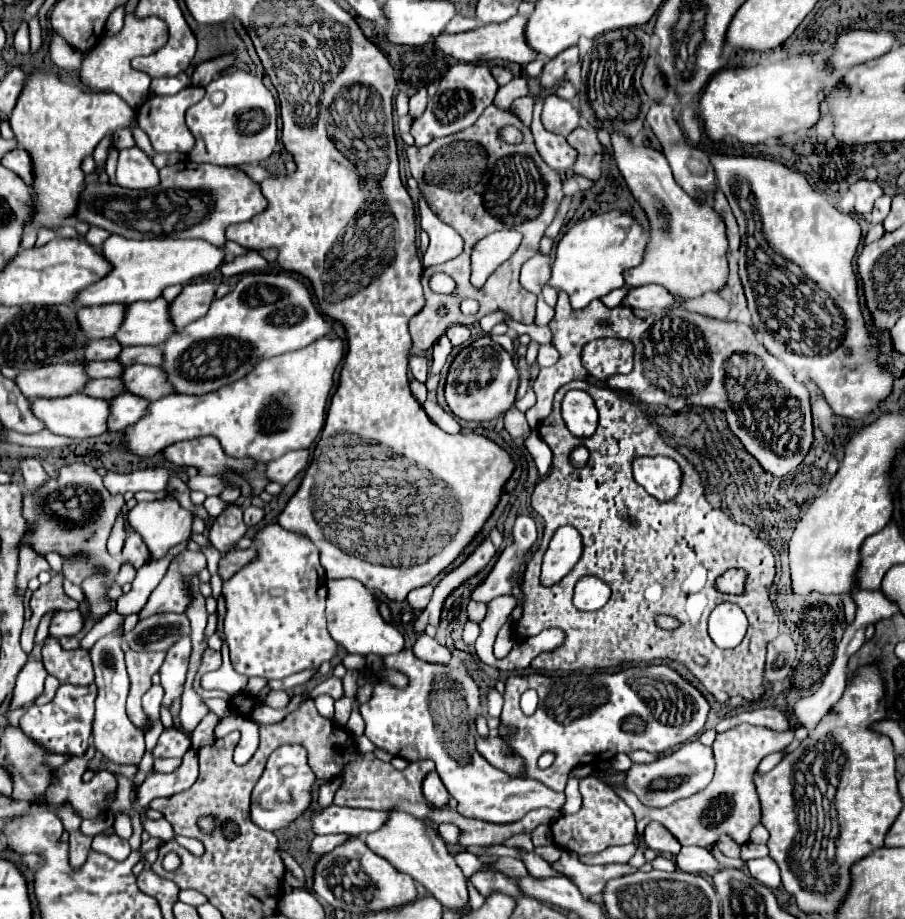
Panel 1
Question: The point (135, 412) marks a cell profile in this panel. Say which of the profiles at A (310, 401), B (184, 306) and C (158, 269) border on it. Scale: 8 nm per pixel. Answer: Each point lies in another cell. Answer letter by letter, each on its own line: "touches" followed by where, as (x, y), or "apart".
A: touches (138, 418)
B: apart
C: apart

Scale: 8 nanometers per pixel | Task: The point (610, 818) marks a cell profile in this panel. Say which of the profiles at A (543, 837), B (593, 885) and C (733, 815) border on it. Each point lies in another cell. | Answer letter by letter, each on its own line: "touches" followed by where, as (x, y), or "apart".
A: touches (550, 834)
B: touches (571, 850)
C: touches (623, 801)

